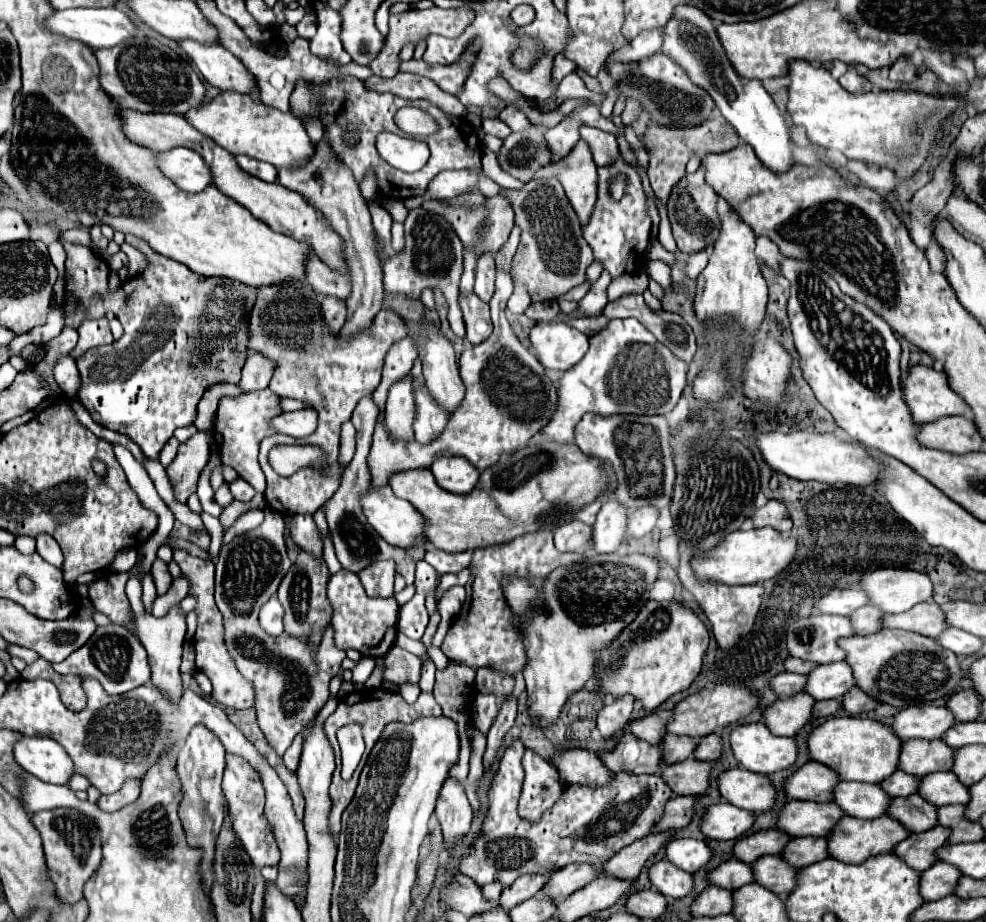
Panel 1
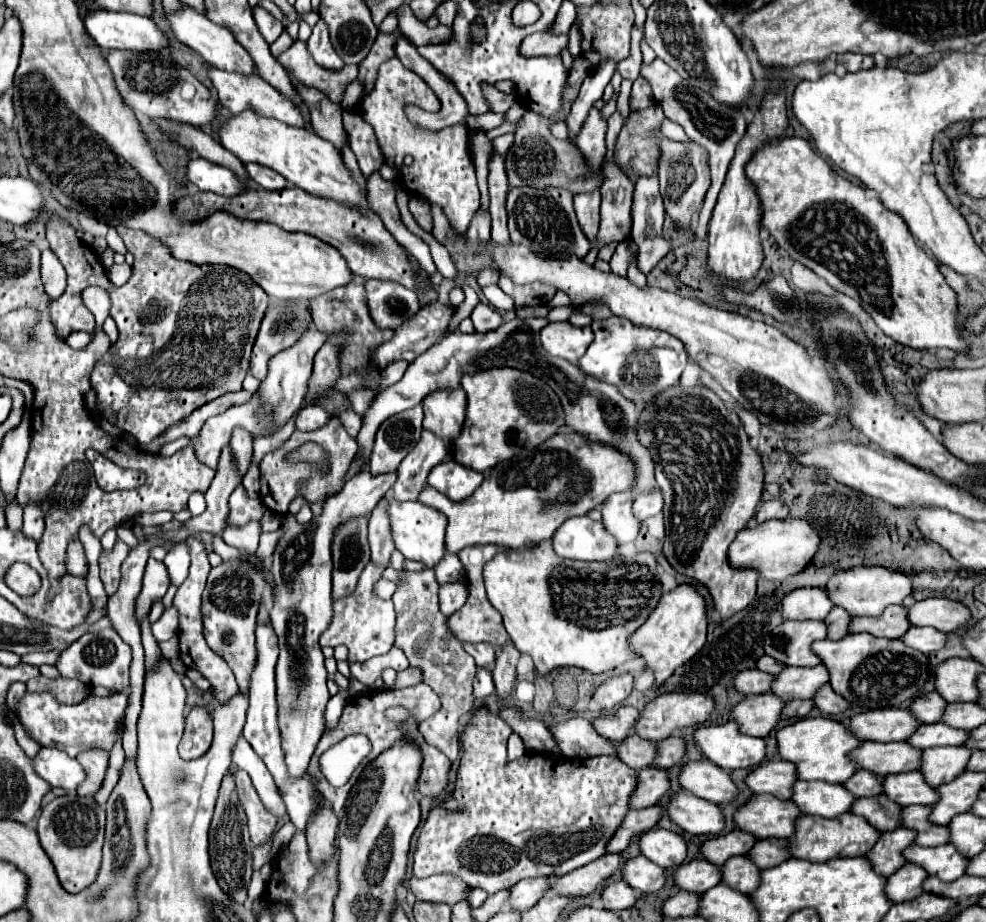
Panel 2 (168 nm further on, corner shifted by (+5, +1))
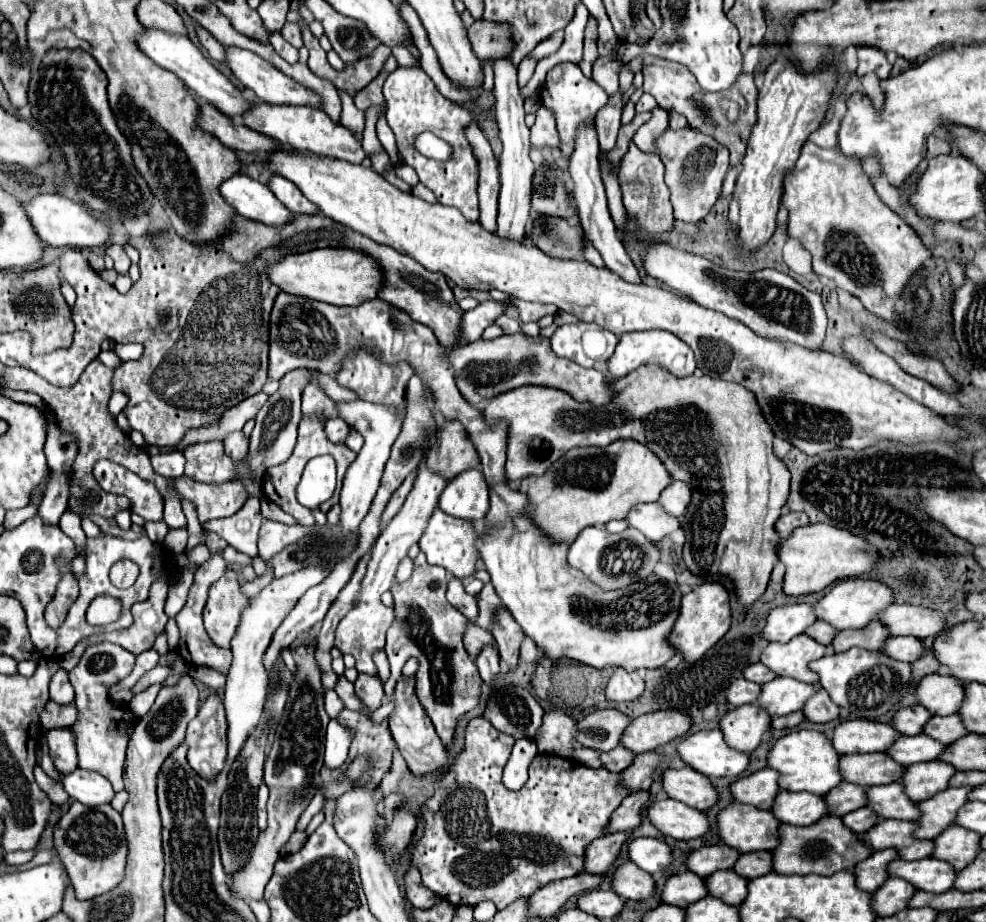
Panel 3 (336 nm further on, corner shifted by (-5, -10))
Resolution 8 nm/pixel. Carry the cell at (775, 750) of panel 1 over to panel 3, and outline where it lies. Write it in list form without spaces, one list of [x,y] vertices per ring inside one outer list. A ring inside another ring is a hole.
[[[700,730],[688,734],[676,746],[676,752],[690,768],[708,778],[736,778],[748,766],[748,754],[728,748],[720,730]]]

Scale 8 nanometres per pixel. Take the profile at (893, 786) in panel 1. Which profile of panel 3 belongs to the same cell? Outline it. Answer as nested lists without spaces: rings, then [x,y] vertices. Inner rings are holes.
[[[840,782],[828,796],[824,796],[824,802],[828,806],[830,816],[844,816],[856,808],[862,808],[866,804],[864,800],[866,788],[860,788],[850,782]]]

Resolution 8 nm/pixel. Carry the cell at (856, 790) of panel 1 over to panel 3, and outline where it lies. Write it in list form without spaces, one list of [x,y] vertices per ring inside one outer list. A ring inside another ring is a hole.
[[[780,792],[774,798],[772,814],[782,824],[808,826],[828,814],[824,798],[810,792]]]

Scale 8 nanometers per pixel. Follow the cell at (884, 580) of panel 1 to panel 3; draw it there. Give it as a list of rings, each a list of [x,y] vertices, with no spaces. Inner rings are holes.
[[[848,578],[836,582],[832,590],[814,604],[814,614],[818,620],[828,622],[836,630],[854,630],[864,628],[870,620],[876,620],[876,612],[880,612],[880,608],[886,608],[892,602],[894,594],[886,584],[866,578]]]

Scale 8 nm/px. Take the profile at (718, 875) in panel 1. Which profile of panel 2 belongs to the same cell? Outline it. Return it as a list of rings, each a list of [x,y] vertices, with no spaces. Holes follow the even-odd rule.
[[[694,859],[690,863],[684,863],[676,871],[676,885],[686,891],[704,893],[712,889],[714,885],[722,883],[722,869],[706,859]]]

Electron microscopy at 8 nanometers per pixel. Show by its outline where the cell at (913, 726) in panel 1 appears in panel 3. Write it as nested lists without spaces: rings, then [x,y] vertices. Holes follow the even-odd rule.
[[[846,720],[834,728],[832,746],[838,754],[884,752],[900,734],[890,726],[874,720]]]

